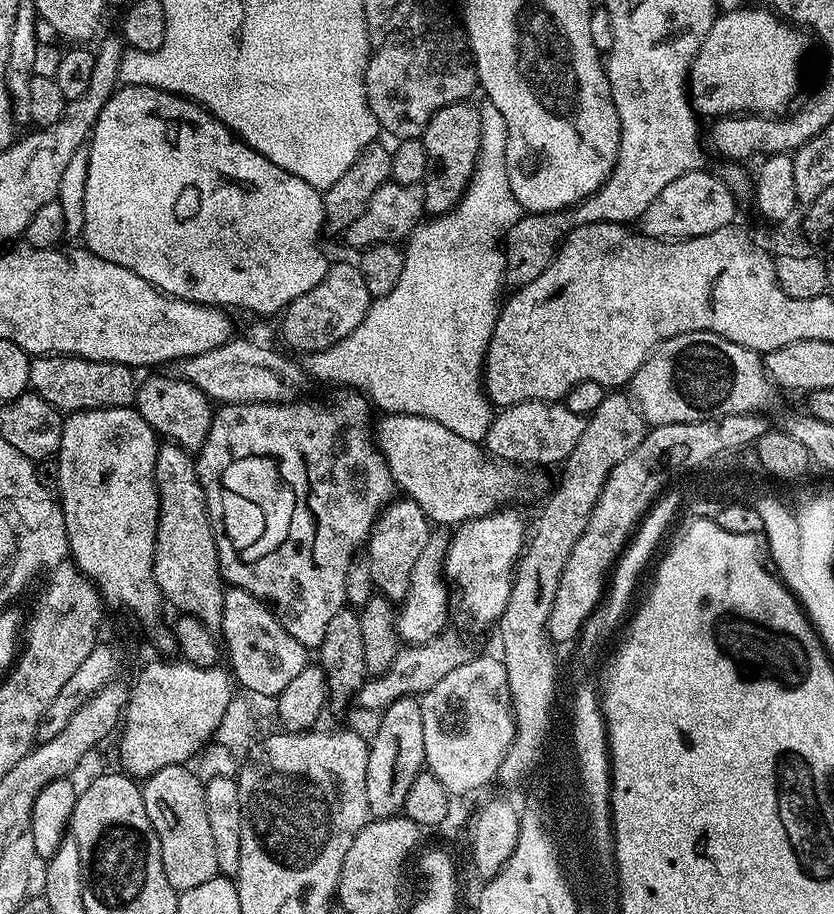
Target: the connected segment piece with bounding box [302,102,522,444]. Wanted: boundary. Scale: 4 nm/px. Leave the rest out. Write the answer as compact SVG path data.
M487 102L481 103L479 110L482 122L480 153L472 182L462 199L444 215L432 216L417 224L407 237L408 248L403 249L404 265L398 286L394 286L390 294L373 299L366 318L358 322L355 330L326 350L307 353L302 360L305 373L313 381L326 380L355 390L369 397L384 414L397 412L442 422L446 430L454 430L454 434L475 444L484 441L490 430L494 405L485 393L481 369L472 365L472 336L487 338L492 335L502 300L500 287L506 284L502 245L514 222L522 215L514 190L510 190L510 174L506 174L506 118L502 118L498 106Z

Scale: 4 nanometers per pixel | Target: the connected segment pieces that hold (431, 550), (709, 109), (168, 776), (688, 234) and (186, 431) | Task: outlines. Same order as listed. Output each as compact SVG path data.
M433 531L422 554L418 554L418 562L414 562L414 570L410 574L410 590L396 614L396 632L401 641L408 646L430 642L445 631L444 622L448 618L450 588L444 574L444 556L448 552L449 537L443 536L440 532L443 531Z
M753 6L753 8L736 8L733 12L721 11L717 15L716 21L710 26L710 34L706 34L706 42L702 42L702 46L692 63L692 68L688 71L688 87L690 89L690 99L693 108L696 109L701 117L712 116L711 118L723 118L741 114L783 113L785 111L783 108L795 98L796 91L800 88L800 63L803 62L804 55L808 52L807 39L809 40L809 37L797 25L789 24L787 20L777 16L775 12L767 8Z
M182 764L166 766L142 784L146 818L150 818L162 850L162 870L166 870L166 882L170 882L177 894L194 890L194 886L210 882L210 878L218 875L204 786L205 781L200 780L192 768Z
M697 170L682 174L682 178L674 178L654 202L646 210L646 214L638 221L639 231L645 236L653 236L655 240L689 240L702 234L714 234L714 230L722 230L733 223L736 216L736 200L733 189L724 183L719 175L711 176L708 170Z
M156 374L145 375L148 377L145 380L143 377L139 381L134 401L136 411L156 431L157 437L163 438L169 444L177 444L180 448L199 450L206 442L206 434L210 434L210 426L214 415L213 401L208 399L205 392L198 390L198 386L194 386L190 381L182 379L178 374L172 374L172 376L152 375Z

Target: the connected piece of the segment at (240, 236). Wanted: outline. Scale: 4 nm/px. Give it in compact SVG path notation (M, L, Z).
M125 84L117 87L116 93L110 98L110 102L106 102L106 106L102 106L102 114L98 114L98 122L92 127L92 134L86 145L86 151L88 154L88 169L86 170L86 218L84 219L84 231L82 233L83 247L87 248L89 252L98 254L98 258L106 258L106 262L114 262L118 266L126 266L126 270L134 270L134 274L138 274L138 278L146 278L146 282L153 284L159 292L164 292L167 296L173 296L174 298L189 300L195 304L209 304L215 308L225 310L249 308L256 316L272 316L275 312L276 315L283 313L289 304L293 304L295 300L302 298L302 294L306 294L306 290L314 290L314 286L318 286L318 282L322 282L322 278L327 274L330 260L324 257L323 250L316 245L316 239L320 236L320 227L323 229L326 224L323 195L318 194L317 189L310 188L306 182L293 180L289 172L281 172L276 169L274 162L255 155L251 146L245 144L235 132L229 130L218 118L211 116L200 104L195 104L184 96L175 96L172 92L163 92L150 86Z

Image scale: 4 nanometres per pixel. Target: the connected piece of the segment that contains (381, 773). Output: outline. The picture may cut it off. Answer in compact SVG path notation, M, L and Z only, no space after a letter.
M403 696L379 713L376 724L376 733L370 736L368 761L366 762L366 806L368 815L372 818L383 818L397 815L403 809L406 802L406 790L410 790L414 778L425 771L424 751L426 750L426 738L422 738L422 710L419 699L415 696Z

